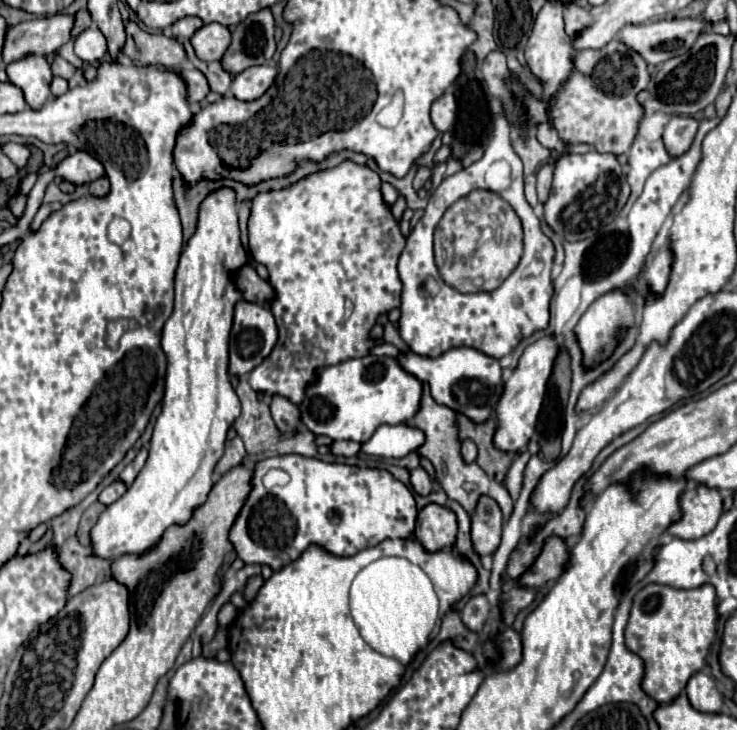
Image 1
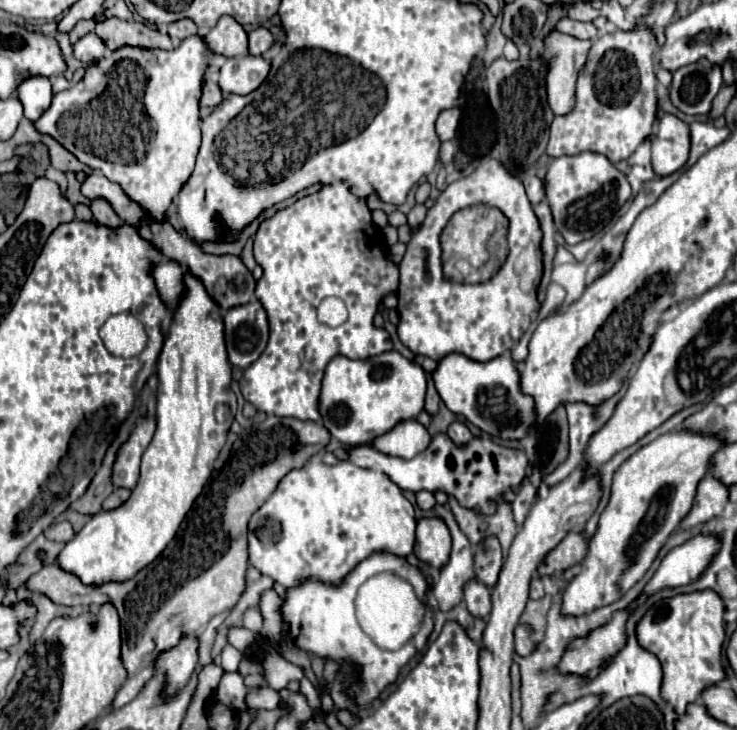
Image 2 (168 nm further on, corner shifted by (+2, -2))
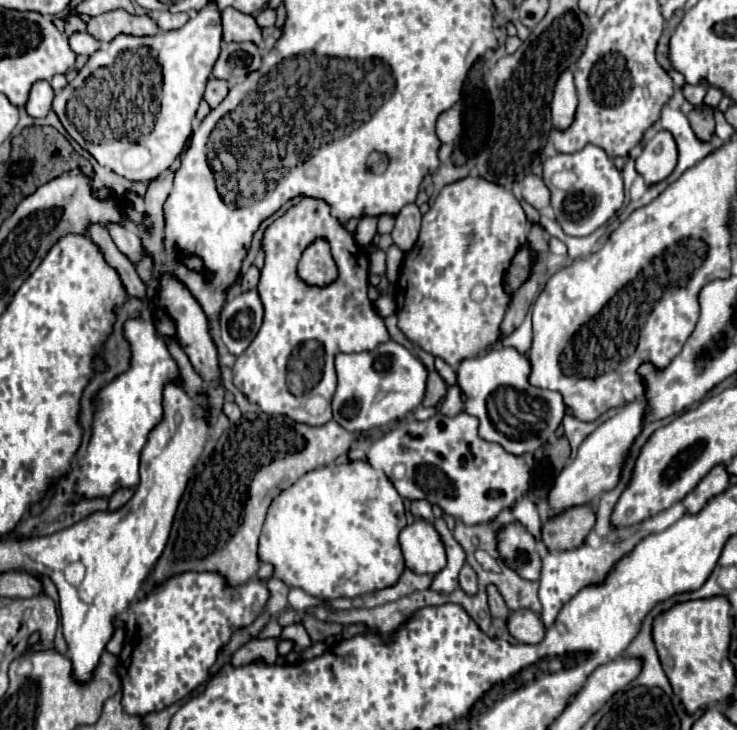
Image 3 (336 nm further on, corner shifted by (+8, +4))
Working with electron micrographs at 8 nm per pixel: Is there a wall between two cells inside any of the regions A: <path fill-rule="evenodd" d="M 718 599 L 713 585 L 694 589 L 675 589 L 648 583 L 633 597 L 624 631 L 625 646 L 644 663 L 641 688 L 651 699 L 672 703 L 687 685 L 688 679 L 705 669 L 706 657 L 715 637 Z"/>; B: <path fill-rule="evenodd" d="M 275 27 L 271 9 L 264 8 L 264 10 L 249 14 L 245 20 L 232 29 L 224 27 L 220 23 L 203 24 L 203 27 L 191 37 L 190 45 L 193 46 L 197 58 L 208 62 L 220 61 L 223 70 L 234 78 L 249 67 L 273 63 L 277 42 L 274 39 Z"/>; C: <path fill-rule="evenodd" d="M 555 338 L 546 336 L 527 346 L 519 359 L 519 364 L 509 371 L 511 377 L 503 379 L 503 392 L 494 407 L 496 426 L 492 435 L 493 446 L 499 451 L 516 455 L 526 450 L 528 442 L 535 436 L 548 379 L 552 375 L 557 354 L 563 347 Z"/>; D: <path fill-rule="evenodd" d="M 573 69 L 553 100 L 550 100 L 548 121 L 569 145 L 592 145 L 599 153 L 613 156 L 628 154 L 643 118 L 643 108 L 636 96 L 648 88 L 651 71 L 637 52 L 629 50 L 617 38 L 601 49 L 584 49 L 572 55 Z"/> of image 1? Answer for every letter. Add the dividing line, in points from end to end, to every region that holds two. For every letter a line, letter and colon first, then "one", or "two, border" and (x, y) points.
A: one
B: two, border (231, 29), (229, 31), (230, 40), (228, 46), (220, 60)
C: one
D: one

